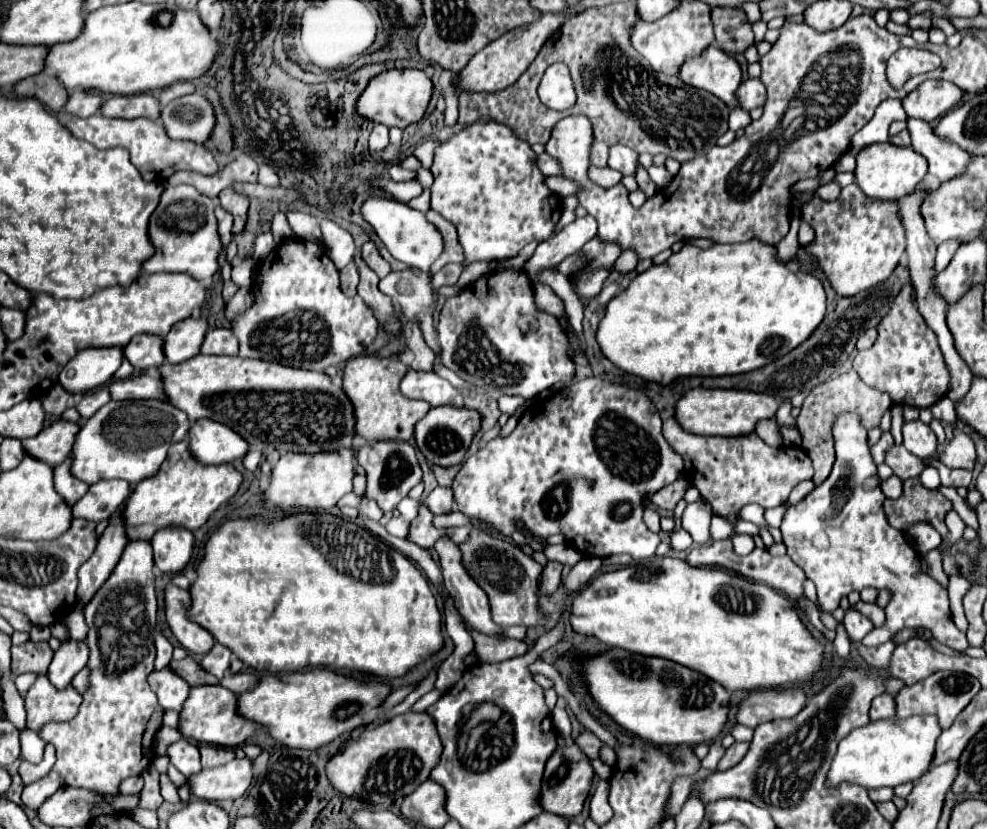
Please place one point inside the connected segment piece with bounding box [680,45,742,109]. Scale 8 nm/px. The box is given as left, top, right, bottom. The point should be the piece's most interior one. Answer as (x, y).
(717, 72)

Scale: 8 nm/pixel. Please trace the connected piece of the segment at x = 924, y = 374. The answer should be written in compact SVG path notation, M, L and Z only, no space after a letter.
M908 285L908 289L902 289L900 297L896 297L894 307L878 325L876 343L866 351L858 351L854 357L854 371L868 387L888 393L892 403L926 409L948 393L950 371L944 363L944 353L936 341L936 333L928 329L920 313L914 309L910 293L912 287Z

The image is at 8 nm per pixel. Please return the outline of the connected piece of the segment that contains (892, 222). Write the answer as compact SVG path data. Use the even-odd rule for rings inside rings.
M856 183L844 187L840 197L832 203L814 197L802 207L802 219L816 231L814 243L806 249L818 259L838 295L850 297L870 289L872 285L888 279L896 269L906 249L906 237L896 209L898 207L890 201L866 199Z

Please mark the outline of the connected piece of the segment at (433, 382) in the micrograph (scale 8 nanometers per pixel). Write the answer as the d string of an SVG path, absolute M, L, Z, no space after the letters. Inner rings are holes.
M408 371L408 375L400 383L400 389L408 399L424 399L432 407L440 407L440 405L462 407L464 405L462 393L454 389L446 379L438 377L436 373Z

